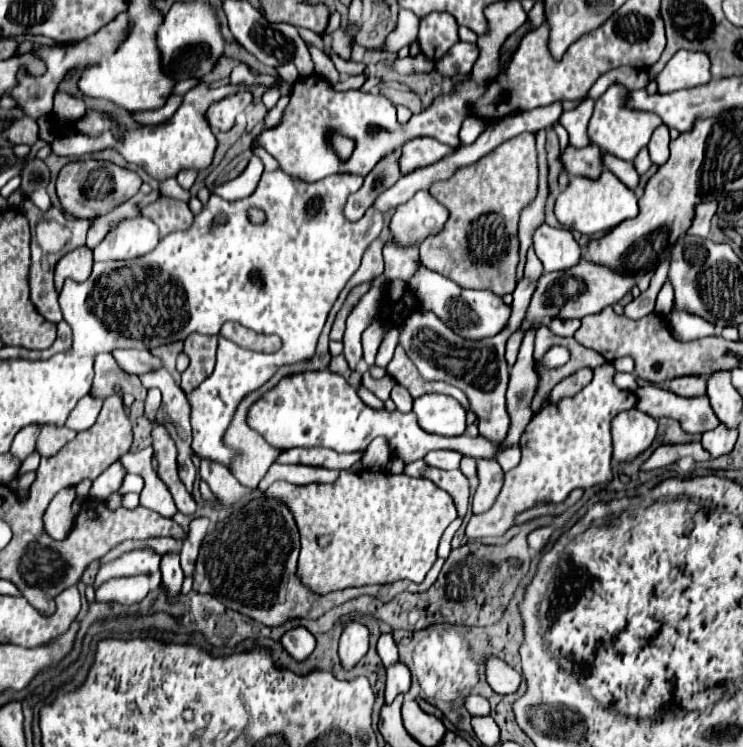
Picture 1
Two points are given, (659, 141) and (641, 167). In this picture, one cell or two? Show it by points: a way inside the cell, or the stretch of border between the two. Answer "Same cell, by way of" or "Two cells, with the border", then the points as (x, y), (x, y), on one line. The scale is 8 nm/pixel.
Two cells, with the border (647, 147), (650, 159), (652, 160), (653, 164)

